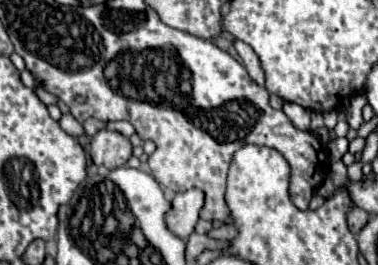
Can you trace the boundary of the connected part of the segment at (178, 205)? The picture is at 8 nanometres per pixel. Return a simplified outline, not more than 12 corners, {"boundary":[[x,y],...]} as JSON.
{"boundary":[[188,189],[172,199],[168,229],[188,239],[200,221],[204,193]]}

